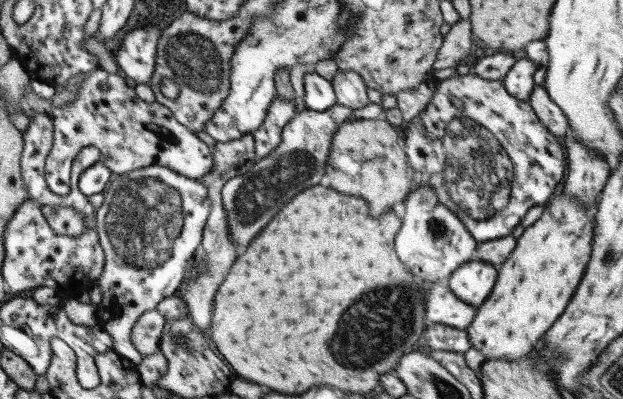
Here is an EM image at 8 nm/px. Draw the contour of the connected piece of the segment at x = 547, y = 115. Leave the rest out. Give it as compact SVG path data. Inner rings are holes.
M534 85L526 105L553 136L561 139L568 132L569 127L564 114L549 100L543 86Z

